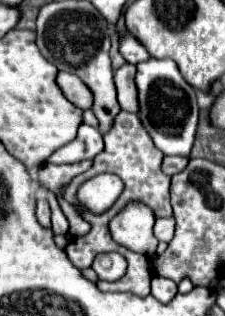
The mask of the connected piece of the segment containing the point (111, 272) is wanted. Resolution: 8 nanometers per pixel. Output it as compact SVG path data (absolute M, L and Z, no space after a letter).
M104 253L96 257L92 269L102 281L118 281L126 273L126 261L118 253Z

